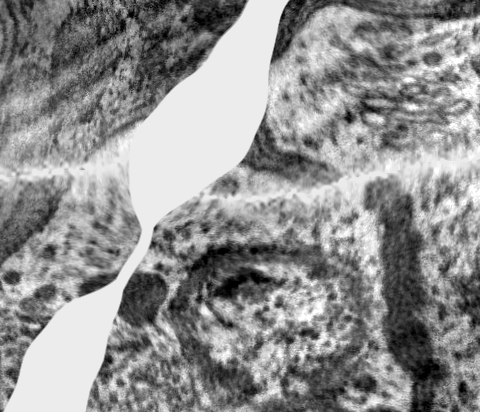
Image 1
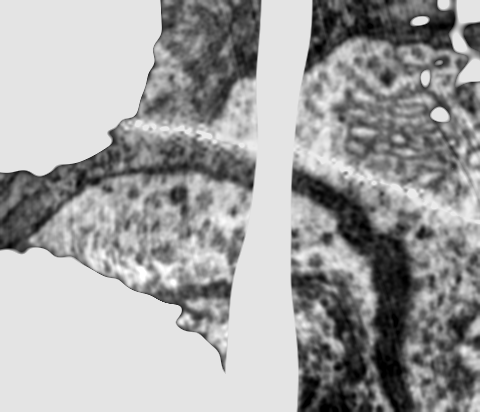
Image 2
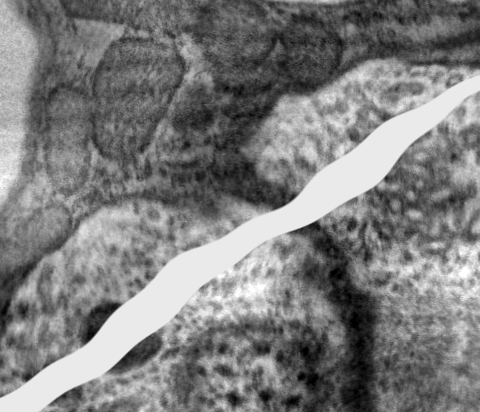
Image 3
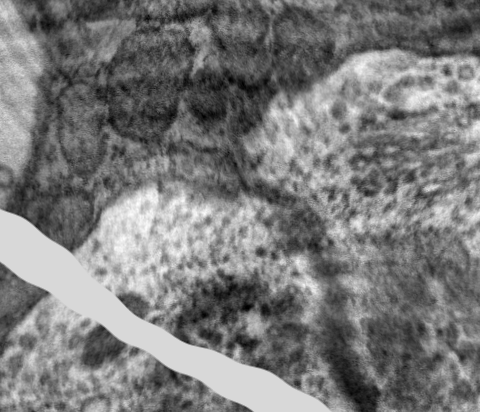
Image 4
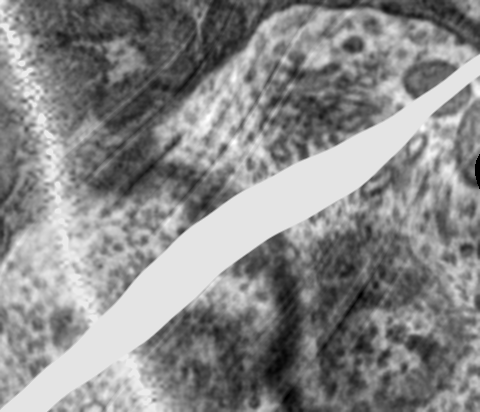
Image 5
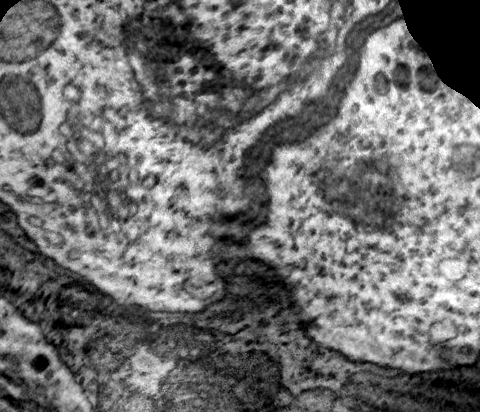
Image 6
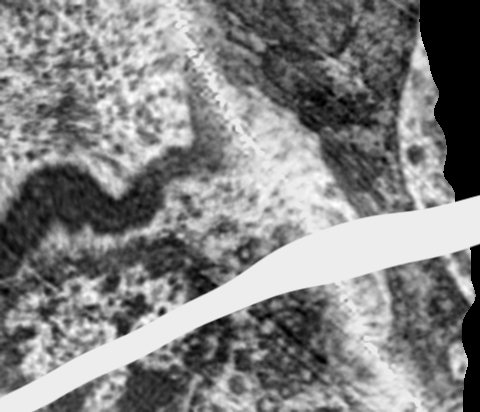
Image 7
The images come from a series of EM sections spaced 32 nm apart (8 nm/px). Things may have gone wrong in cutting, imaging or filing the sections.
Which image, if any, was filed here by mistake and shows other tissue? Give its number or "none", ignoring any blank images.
none

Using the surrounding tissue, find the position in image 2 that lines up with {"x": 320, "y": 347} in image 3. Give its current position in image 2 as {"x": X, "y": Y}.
{"x": 341, "y": 299}

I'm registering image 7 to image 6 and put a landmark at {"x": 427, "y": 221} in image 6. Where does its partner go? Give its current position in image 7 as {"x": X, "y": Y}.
{"x": 30, "y": 67}

